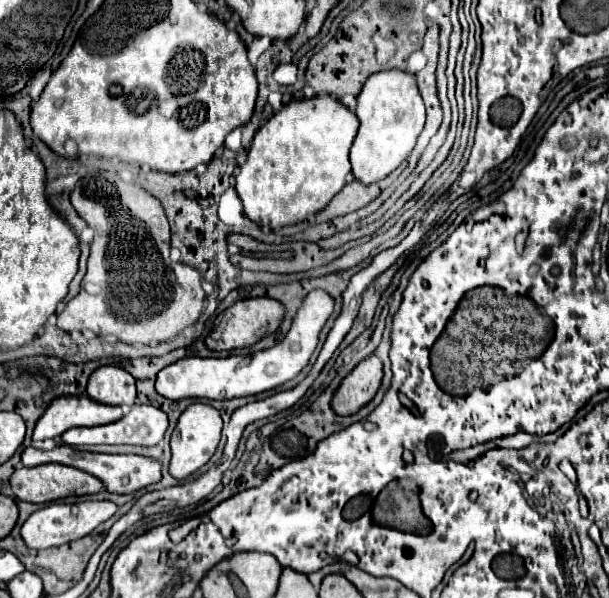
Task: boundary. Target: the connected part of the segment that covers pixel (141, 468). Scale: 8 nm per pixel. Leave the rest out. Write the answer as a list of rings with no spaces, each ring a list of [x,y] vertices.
[[[58,445],[50,451],[40,451],[34,447],[24,449],[22,453],[22,465],[24,467],[38,467],[44,463],[60,463],[60,465],[70,465],[76,469],[82,469],[90,475],[96,475],[106,491],[110,493],[134,493],[138,489],[144,489],[152,483],[158,483],[162,479],[162,465],[156,459],[142,457],[142,455],[104,455],[104,453],[86,453],[86,451],[76,451],[68,445]]]

